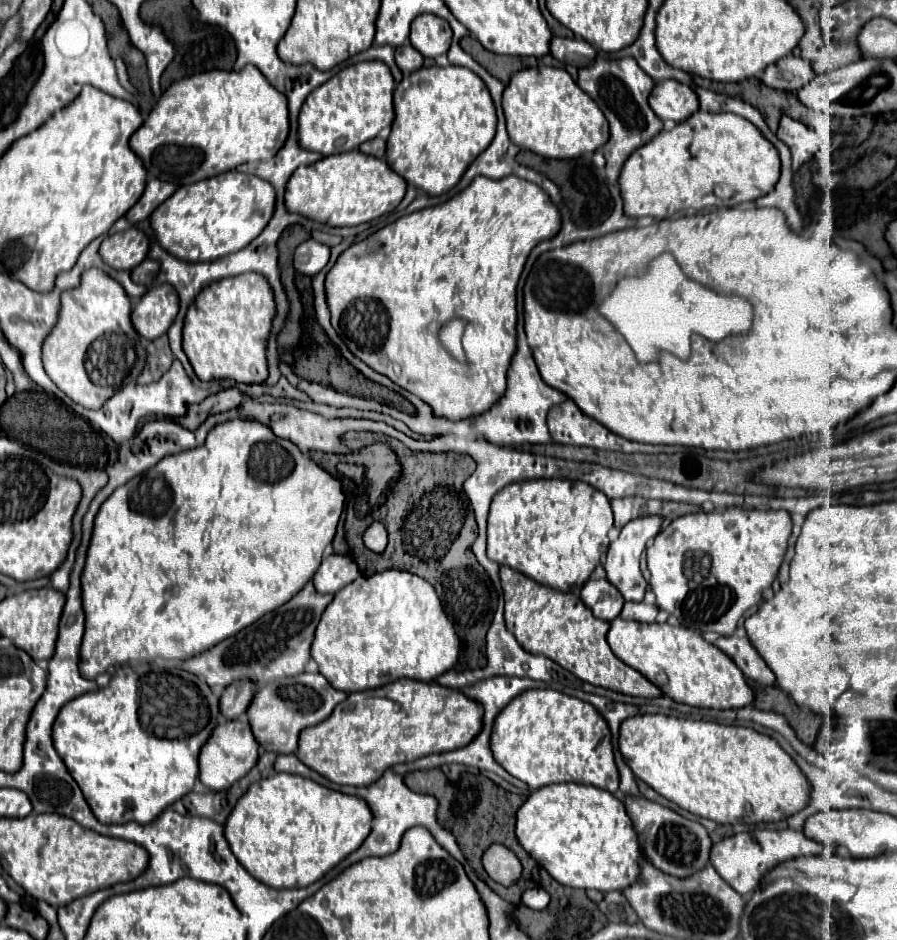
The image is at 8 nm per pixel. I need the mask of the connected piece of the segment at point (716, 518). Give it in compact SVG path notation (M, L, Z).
M729 507L721 513L691 513L675 519L647 547L647 567L651 571L651 589L657 597L657 607L665 609L683 627L697 629L701 633L715 631L721 635L733 635L745 611L759 605L763 601L763 589L769 589L777 579L789 545L791 527L793 521L787 511L741 507Z

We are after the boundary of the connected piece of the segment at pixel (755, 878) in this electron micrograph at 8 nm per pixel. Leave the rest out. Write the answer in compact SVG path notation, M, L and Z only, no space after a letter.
M761 829L761 831L753 831L753 833L739 833L739 835L733 835L733 837L727 837L719 843L715 843L711 849L711 865L739 895L747 897L753 891L757 891L757 887L761 885L761 879L777 865L791 861L795 857L821 855L823 849L825 849L823 843L817 843L817 841L805 837L801 831Z

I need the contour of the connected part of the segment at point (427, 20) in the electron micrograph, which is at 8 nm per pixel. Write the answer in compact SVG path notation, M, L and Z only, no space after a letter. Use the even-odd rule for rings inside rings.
M419 15L411 25L409 41L423 57L439 57L449 51L453 31L449 23L437 15Z

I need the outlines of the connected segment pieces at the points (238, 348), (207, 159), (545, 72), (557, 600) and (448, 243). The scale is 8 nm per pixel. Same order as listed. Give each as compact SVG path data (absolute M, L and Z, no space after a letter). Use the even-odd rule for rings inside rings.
M257 273L237 275L211 283L189 307L183 327L183 349L201 381L233 379L241 383L263 383L269 377L267 343L277 303L271 283Z
M247 65L241 71L211 71L173 83L157 101L129 145L143 159L149 177L169 183L197 183L249 161L277 155L289 137L289 107L265 75Z
M541 67L525 69L511 77L511 83L505 87L503 111L507 119L507 131L511 141L527 151L533 151L545 159L577 159L585 153L595 153L609 141L609 123L597 103L577 87L571 75L565 69Z
M501 567L499 575L505 595L507 629L515 635L515 639L525 651L549 657L551 661L559 663L563 669L571 671L575 677L591 685L599 685L631 697L663 697L659 687L655 687L647 677L643 677L639 671L625 665L613 655L607 643L607 633L611 625L603 619L593 617L589 607L577 595L539 585L531 577L511 567Z
M475 177L473 183L467 189L463 189L459 195L455 195L447 203L441 203L437 207L427 207L423 211L417 211L417 213L411 213L411 215L405 215L405 217L397 219L395 223L387 225L385 229L369 235L367 239L363 239L359 243L355 243L353 247L349 247L337 259L335 267L329 271L327 281L325 281L327 283L325 285L327 287L327 301L329 301L329 309L331 309L331 323L337 329L337 333L343 337L347 347L359 359L363 359L369 367L387 375L397 385L411 391L413 395L417 395L425 403L429 403L433 407L435 415L441 415L441 417L447 417L447 419L467 419L467 417L473 417L473 415L483 415L493 405L497 405L499 399L507 391L507 369L511 365L513 353L517 351L517 285L519 285L521 273L525 269L527 257L529 257L529 253L533 251L535 245L539 245L541 241L553 239L559 231L561 231L561 213L559 213L557 205L551 201L551 197L537 183L525 181L521 177L505 177L505 179L499 179L499 181ZM453 315L467 317L467 321L469 321L469 327L463 335L463 347L465 347L465 353L471 359L469 365L463 365L463 363L457 363L457 359L451 359L451 355L437 343L437 327L441 323L445 323L445 319L451 319Z

